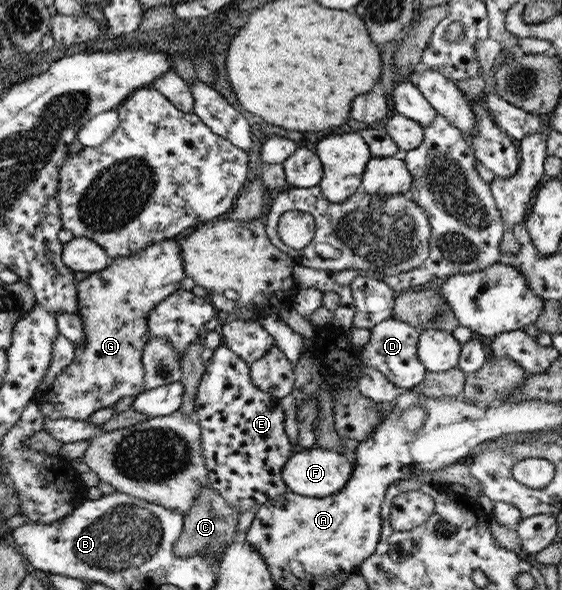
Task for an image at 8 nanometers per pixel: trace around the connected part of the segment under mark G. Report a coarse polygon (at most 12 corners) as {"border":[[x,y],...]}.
{"border":[[178,237],[78,283],[85,345],[42,396],[87,420],[145,392],[148,313],[186,277]]}

